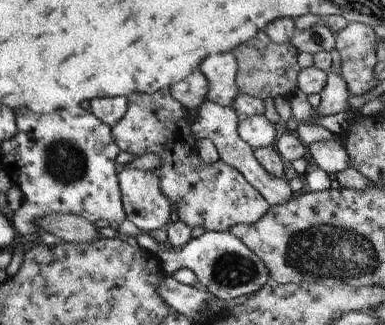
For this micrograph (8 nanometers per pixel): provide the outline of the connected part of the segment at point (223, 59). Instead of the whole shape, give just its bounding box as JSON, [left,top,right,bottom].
[200,52,238,107]

